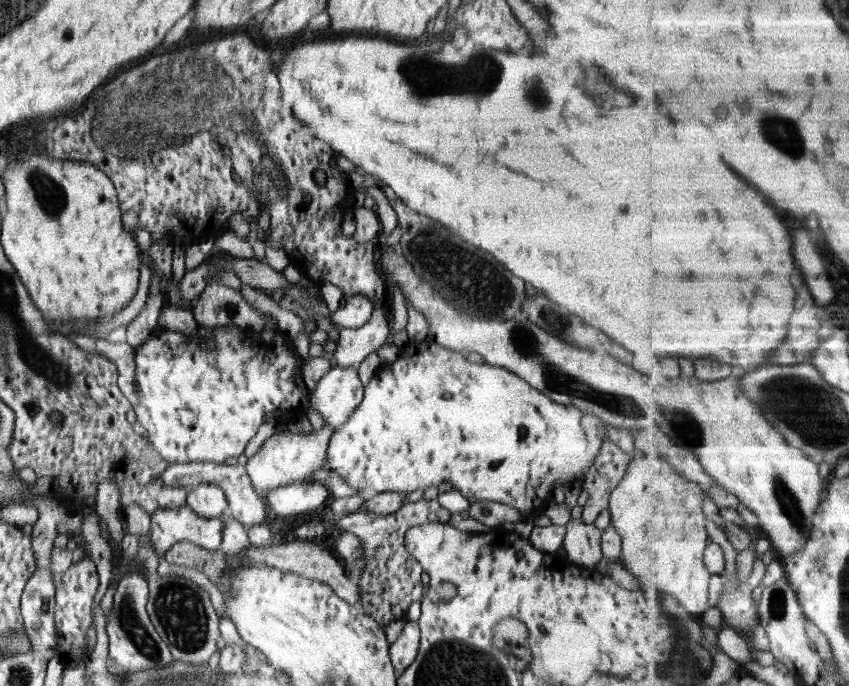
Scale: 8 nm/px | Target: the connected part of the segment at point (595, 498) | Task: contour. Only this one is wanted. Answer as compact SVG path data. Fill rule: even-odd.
M604 441L593 465L582 476L582 489L590 495L583 507L581 521L594 524L598 515L609 507L609 496L620 483L632 459L630 449L620 450L614 442Z

